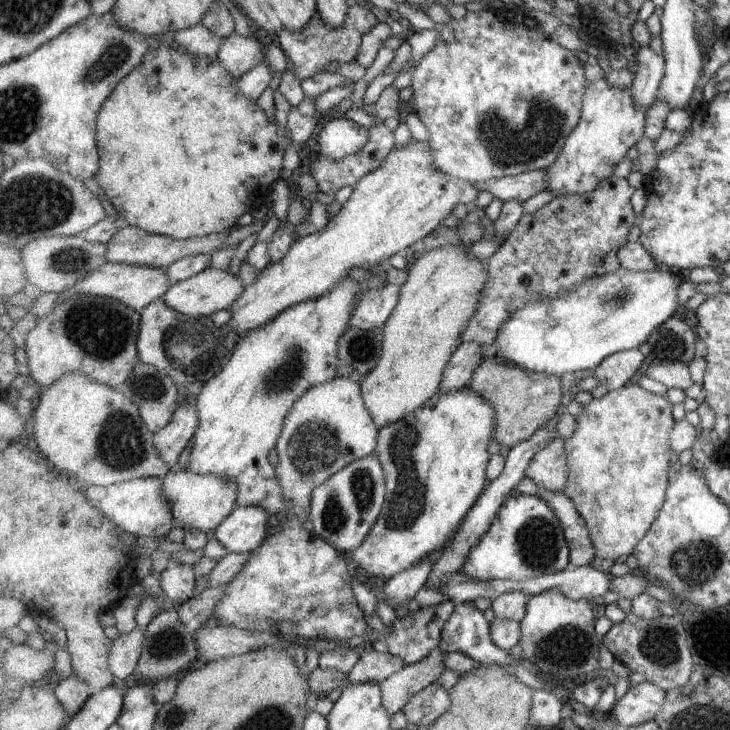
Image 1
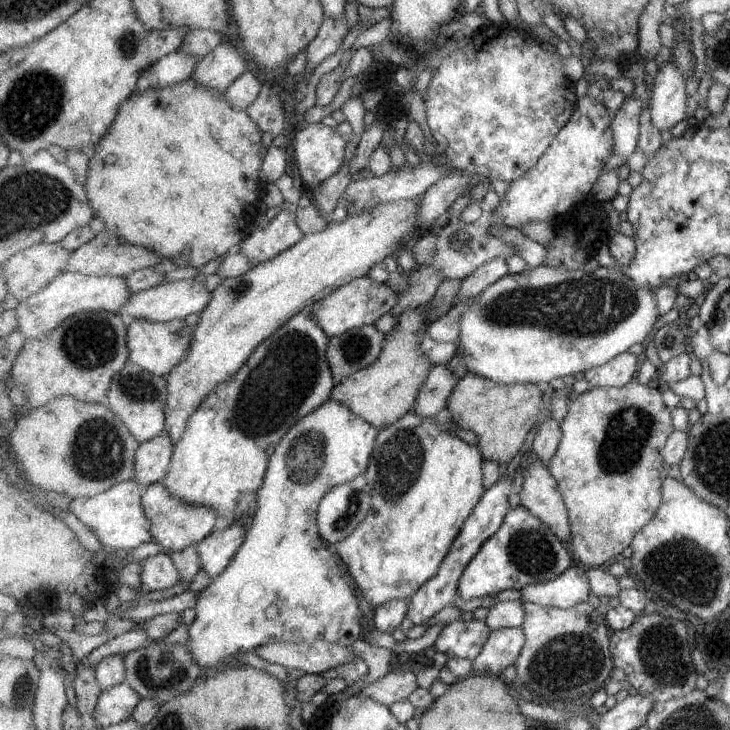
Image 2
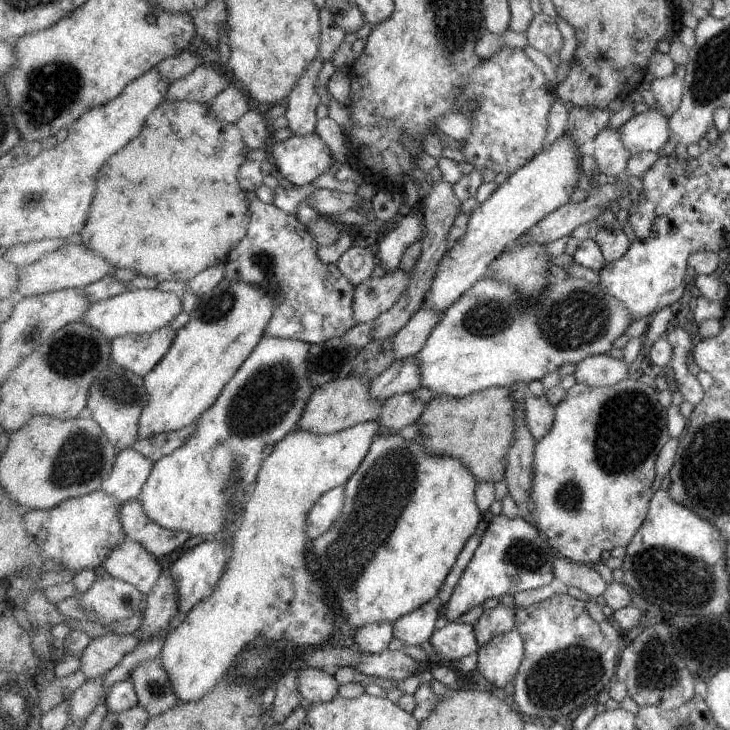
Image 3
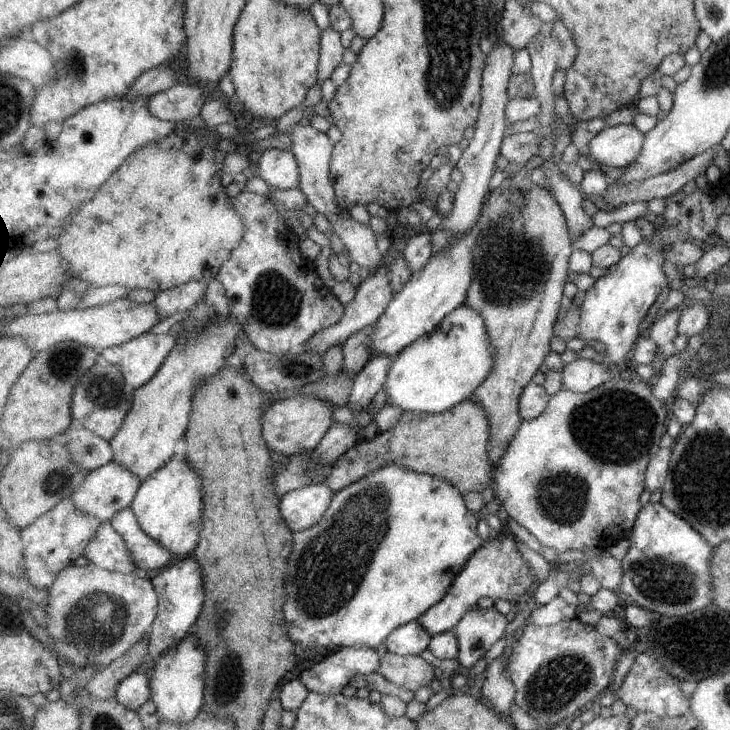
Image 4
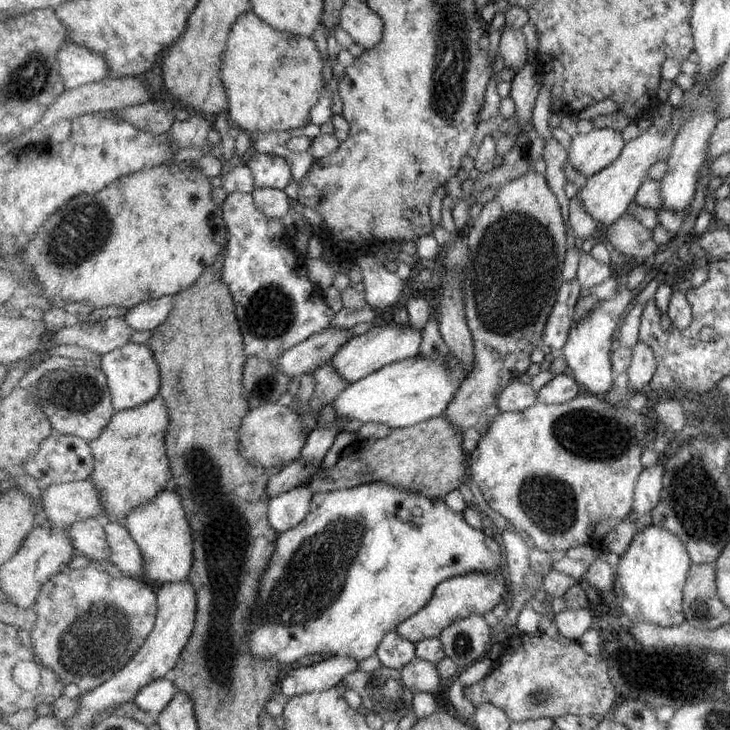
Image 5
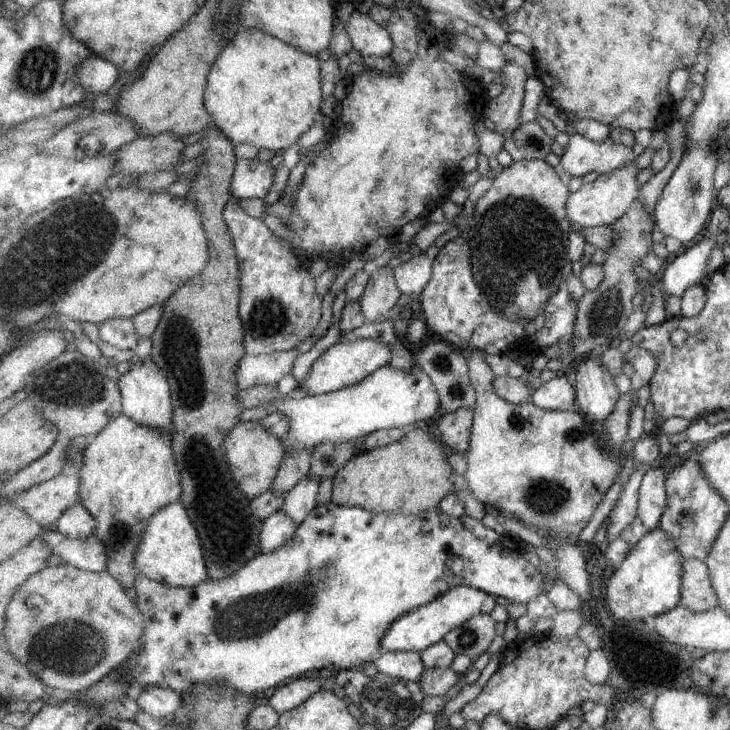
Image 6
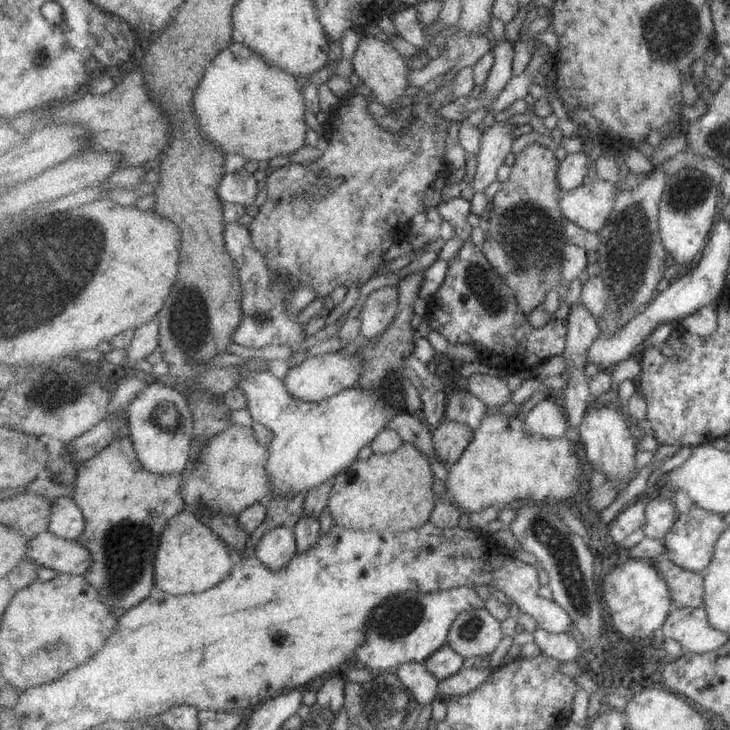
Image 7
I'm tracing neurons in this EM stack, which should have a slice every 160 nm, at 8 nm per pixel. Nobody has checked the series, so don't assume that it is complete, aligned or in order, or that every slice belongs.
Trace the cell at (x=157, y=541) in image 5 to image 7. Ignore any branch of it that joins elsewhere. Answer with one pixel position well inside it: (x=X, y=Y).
(x=193, y=559)

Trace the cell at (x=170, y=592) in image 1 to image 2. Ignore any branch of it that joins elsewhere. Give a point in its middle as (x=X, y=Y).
(x=159, y=572)

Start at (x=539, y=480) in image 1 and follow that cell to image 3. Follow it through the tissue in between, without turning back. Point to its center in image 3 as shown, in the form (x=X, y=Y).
(x=540, y=414)

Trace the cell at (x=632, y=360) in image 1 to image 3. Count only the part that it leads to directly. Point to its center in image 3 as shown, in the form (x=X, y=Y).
(x=598, y=371)

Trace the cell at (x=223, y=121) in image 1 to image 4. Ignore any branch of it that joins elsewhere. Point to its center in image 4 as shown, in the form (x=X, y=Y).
(x=165, y=219)

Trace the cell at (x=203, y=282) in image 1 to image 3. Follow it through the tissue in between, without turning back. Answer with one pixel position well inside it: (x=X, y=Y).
(x=143, y=312)

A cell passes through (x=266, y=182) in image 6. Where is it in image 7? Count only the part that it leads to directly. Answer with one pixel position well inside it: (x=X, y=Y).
(x=241, y=187)

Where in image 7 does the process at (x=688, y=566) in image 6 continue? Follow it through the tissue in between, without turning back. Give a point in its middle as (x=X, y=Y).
(x=687, y=587)

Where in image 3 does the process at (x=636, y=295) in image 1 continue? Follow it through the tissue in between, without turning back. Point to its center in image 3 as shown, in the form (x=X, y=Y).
(x=494, y=337)

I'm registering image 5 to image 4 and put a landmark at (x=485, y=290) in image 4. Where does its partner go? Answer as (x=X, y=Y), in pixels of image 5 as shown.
(x=487, y=304)

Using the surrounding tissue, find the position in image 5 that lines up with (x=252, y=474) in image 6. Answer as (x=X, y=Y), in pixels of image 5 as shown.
(x=248, y=476)

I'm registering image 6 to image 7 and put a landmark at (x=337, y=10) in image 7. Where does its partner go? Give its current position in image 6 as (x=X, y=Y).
(x=342, y=4)

